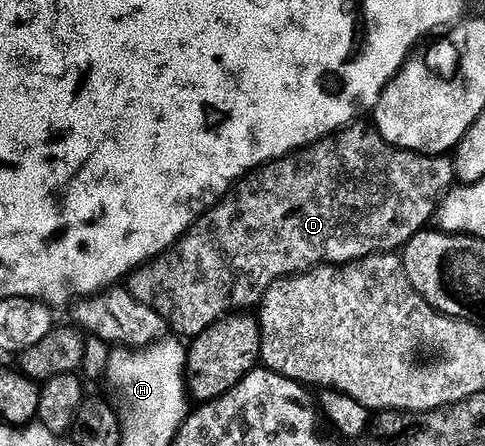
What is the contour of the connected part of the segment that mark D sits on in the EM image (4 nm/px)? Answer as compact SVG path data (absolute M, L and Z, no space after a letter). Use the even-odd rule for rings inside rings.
M353 122L348 127L333 132L332 135L324 137L323 140L309 144L308 147L302 148L282 160L259 165L255 170L249 172L243 180L239 181L219 204L212 207L216 212L216 321L224 319L226 314L249 309L246 307L250 304L259 305L263 301L264 293L267 292L268 287L277 284L279 280L291 278L301 272L327 264L352 264L355 260L364 260L367 256L395 253L397 250L403 249L409 240L414 239L419 232L425 231L433 223L437 209L441 207L442 201L445 199L444 191L451 184L454 184L453 161L444 154L421 154L407 152L404 148L395 148L383 140L375 127L368 125L367 128L366 125L360 123L364 122ZM232 242L234 242L234 246L242 244L242 248L234 248L236 256L240 256L240 252L250 250L250 254L240 256L240 258L246 258L246 268L242 268L242 270L238 268L238 262L232 258L232 252L226 252L226 248Z

